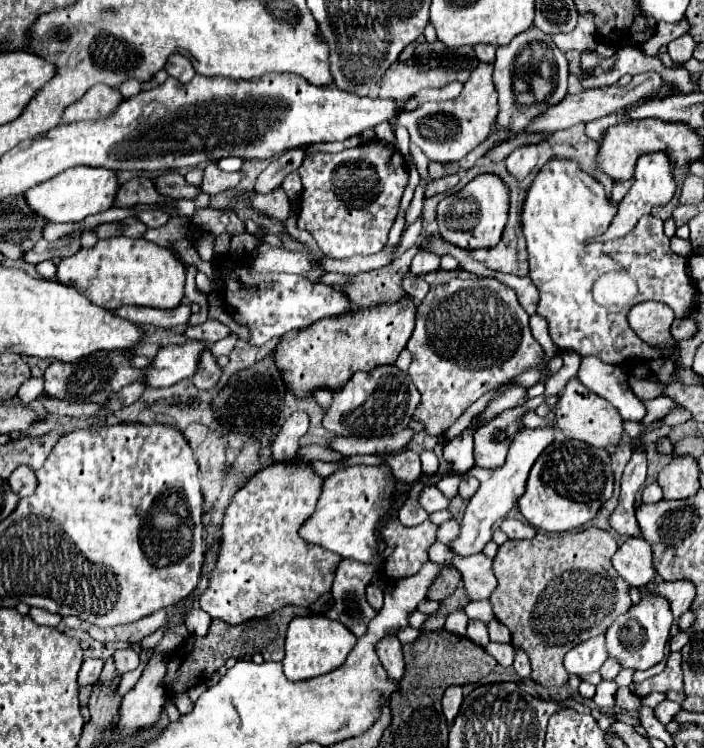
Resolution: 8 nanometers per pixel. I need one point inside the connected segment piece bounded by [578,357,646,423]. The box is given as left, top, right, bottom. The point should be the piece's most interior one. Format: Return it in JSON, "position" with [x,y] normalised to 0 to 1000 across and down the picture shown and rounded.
{"position":[865,509]}

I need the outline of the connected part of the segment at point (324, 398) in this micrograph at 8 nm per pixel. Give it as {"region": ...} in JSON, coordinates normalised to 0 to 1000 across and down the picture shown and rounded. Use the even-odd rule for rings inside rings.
{"region":[[[455,517],[455,520],[446,520],[446,533],[449,533],[449,539],[455,541],[455,544],[469,544],[469,539],[472,539],[472,528],[474,528],[474,523],[469,523],[469,520],[460,520],[460,517]]]}

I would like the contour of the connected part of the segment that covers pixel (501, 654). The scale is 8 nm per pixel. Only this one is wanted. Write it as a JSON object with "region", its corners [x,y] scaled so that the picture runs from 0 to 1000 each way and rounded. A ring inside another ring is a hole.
{"region":[[[693,860],[690,870],[713,889],[713,892],[724,892],[730,886],[730,865],[727,860]]]}

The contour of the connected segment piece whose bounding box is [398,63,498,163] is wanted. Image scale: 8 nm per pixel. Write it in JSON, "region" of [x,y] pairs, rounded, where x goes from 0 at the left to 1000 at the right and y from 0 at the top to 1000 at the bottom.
{"region":[[[682,84],[648,132],[599,138],[582,151],[574,148],[565,159],[565,167],[574,167],[582,175],[582,189],[594,194],[611,215],[645,218],[662,210],[699,175],[707,154],[705,132],[707,124],[699,111],[699,84]]]}

